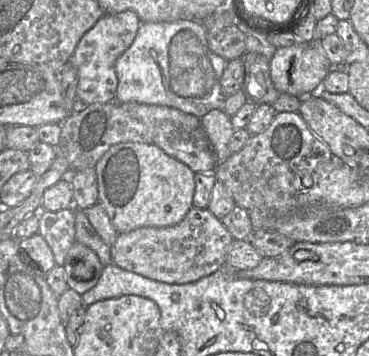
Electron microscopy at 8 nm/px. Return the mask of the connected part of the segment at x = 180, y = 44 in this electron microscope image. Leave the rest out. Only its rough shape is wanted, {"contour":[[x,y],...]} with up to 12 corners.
{"contour":[[201,21],[141,22],[115,101],[224,109]]}

